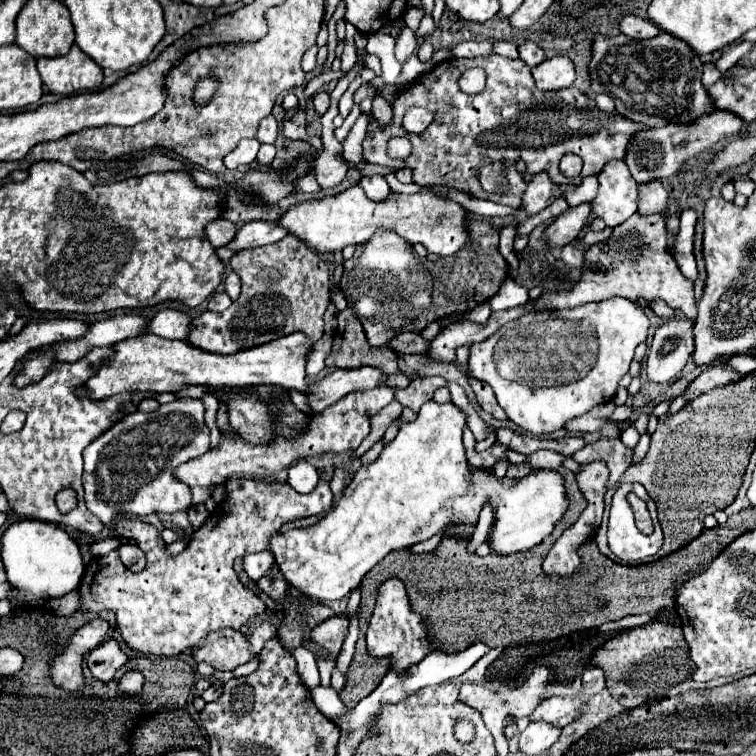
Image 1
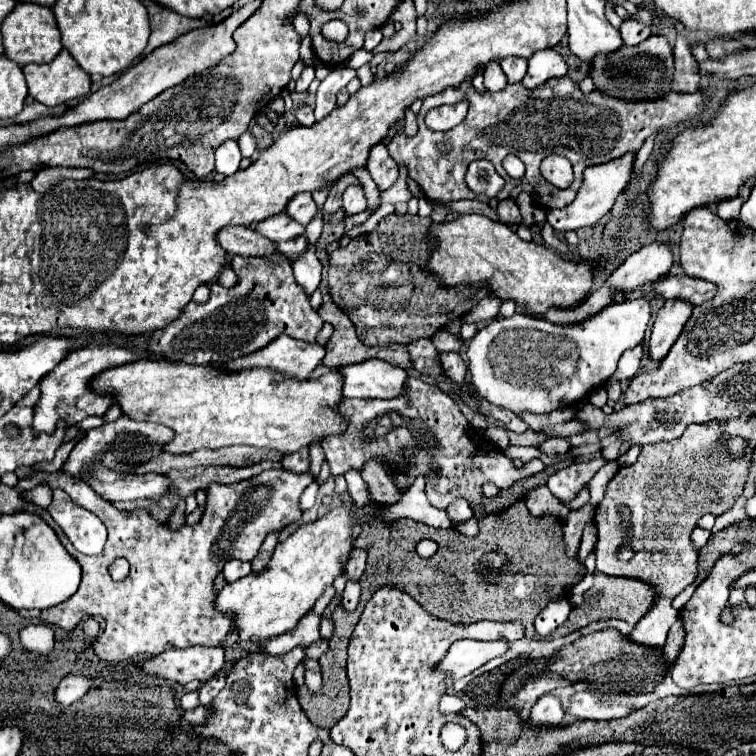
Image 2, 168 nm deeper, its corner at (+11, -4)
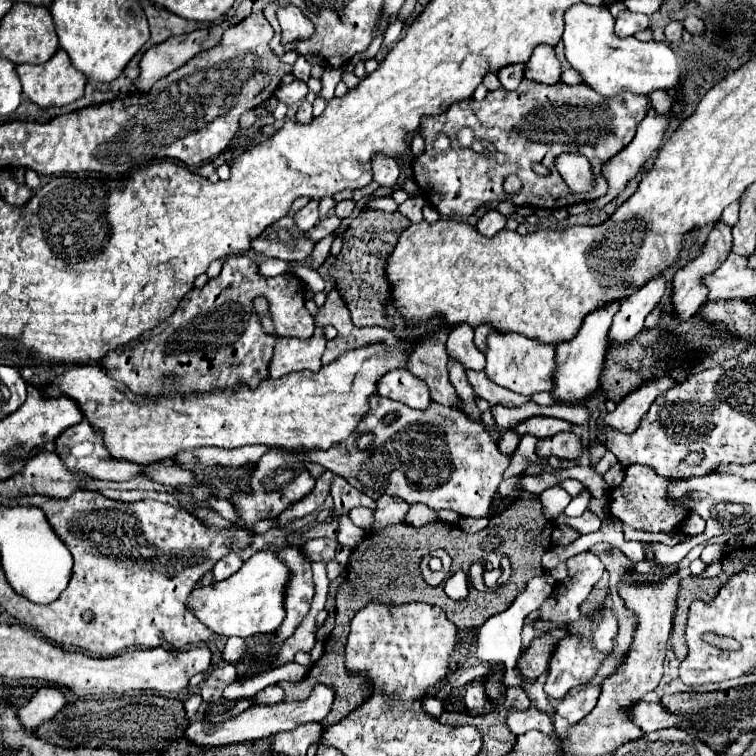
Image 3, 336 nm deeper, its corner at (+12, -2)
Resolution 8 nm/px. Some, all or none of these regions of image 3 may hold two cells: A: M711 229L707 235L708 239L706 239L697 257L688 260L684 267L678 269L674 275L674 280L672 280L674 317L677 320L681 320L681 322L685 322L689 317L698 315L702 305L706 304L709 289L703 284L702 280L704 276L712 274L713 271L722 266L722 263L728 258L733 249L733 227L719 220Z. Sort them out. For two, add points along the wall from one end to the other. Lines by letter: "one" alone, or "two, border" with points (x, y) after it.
A: one

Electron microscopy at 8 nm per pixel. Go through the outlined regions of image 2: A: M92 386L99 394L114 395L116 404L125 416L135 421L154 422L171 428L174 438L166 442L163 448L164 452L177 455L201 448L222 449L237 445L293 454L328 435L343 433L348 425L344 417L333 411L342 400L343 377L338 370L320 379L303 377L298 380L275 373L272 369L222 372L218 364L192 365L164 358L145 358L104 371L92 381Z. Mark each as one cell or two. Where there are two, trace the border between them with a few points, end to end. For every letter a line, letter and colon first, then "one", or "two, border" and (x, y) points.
A: one

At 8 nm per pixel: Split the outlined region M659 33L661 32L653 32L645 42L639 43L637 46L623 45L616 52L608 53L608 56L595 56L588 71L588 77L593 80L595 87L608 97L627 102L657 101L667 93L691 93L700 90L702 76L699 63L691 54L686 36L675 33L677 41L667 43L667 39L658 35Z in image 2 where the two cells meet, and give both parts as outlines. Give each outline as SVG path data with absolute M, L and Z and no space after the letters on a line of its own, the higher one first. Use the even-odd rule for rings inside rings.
M653 32L645 42L639 43L637 46L623 45L616 52L608 53L608 56L595 56L588 71L588 77L593 80L595 87L608 97L627 102L657 101L662 99L665 94L674 92L672 89L675 70L673 43L671 41L667 43L667 39L658 35L659 33L661 32Z
M678 33L674 36L677 41L672 41L675 65L672 89L679 93L696 92L702 85L699 63L691 54L686 36Z

